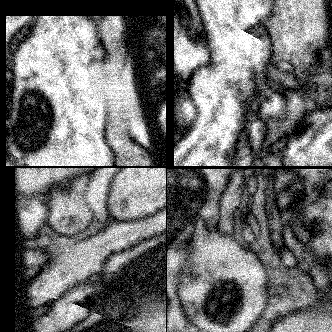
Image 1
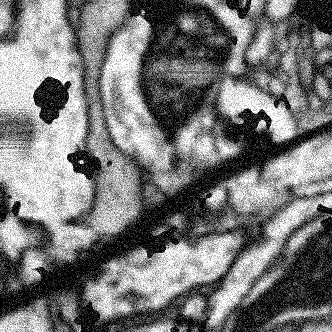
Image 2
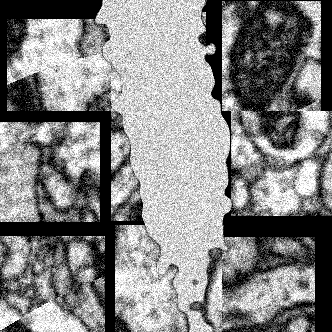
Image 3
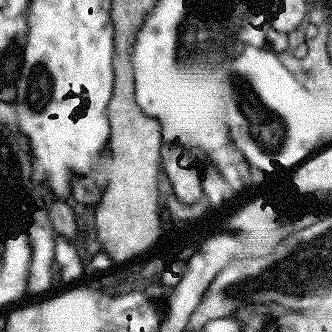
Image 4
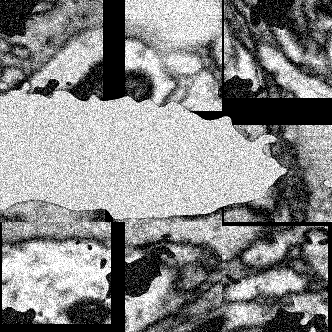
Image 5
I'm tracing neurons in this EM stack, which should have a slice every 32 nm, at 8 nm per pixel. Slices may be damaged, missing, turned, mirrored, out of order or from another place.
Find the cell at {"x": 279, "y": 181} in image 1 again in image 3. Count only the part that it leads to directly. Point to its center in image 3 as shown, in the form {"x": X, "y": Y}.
{"x": 79, "y": 255}

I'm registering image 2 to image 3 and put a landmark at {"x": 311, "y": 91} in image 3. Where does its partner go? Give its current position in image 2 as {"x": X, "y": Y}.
{"x": 229, "y": 105}

